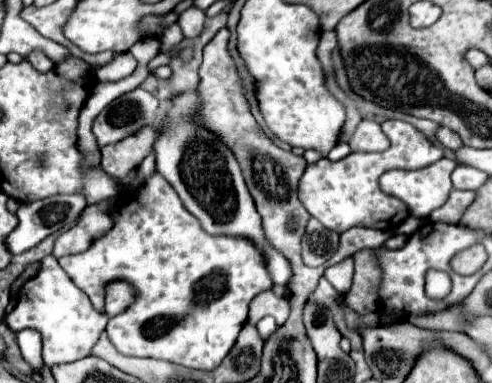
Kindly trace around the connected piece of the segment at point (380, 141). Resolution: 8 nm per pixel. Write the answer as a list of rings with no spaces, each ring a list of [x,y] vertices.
[[[361,120],[349,146],[353,152],[383,152],[389,146],[389,138],[383,134],[377,120]]]

